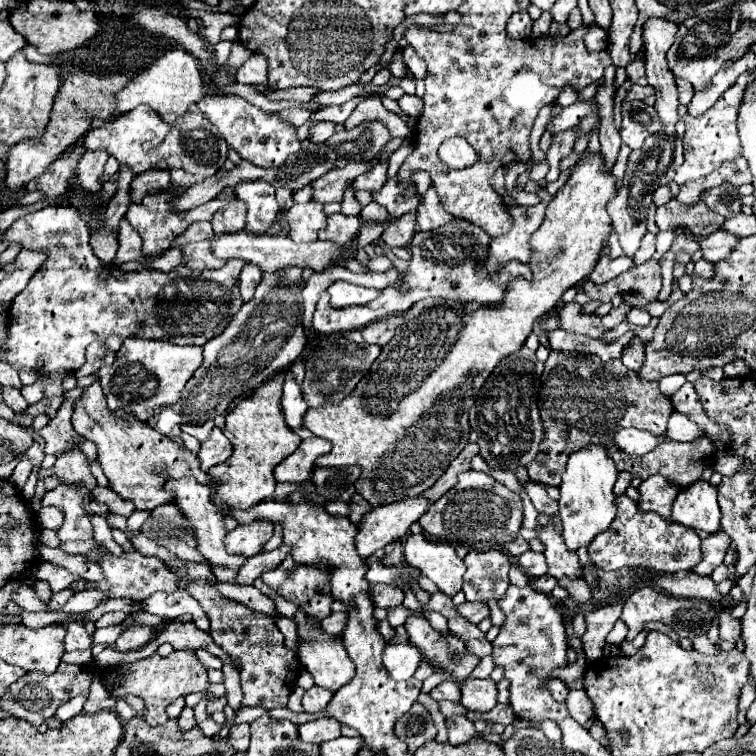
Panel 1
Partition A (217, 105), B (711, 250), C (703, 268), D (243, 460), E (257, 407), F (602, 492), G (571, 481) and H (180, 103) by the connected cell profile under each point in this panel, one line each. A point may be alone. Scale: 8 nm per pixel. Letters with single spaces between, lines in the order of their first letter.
A
B
C
D E
F G
H

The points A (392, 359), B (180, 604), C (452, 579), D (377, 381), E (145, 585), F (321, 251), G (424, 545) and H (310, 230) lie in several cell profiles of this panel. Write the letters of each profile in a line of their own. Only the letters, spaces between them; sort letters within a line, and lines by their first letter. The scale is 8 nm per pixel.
A D
B
C G
E
F
H

